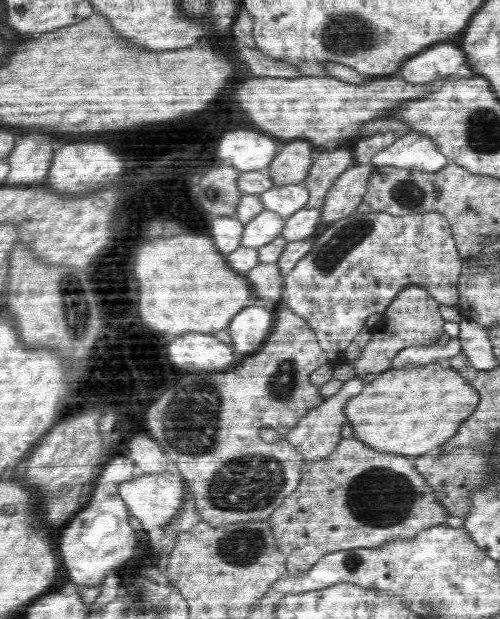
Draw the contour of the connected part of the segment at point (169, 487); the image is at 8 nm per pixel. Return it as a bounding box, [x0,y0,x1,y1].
[118,468,188,531]

